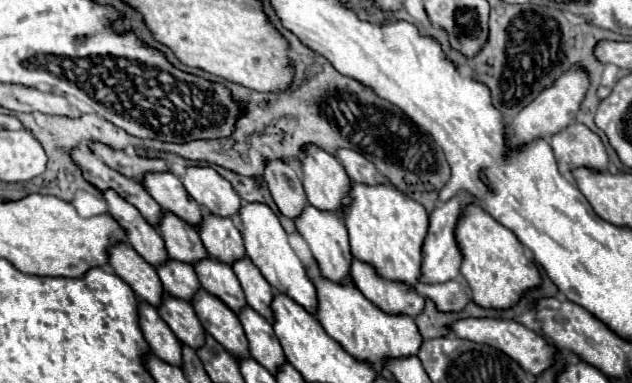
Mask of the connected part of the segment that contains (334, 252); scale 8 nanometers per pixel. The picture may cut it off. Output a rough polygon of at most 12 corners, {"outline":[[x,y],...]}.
{"outline":[[307,205],[297,231],[321,269],[353,285],[345,223]]}

